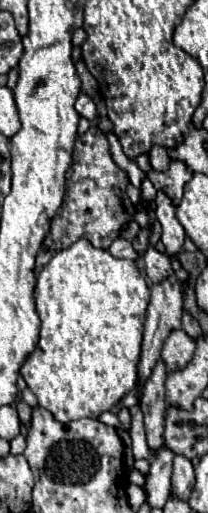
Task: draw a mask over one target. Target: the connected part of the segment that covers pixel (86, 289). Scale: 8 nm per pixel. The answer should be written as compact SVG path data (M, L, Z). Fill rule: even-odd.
M80 238L78 242L74 242L72 246L56 252L52 256L52 260L42 268L42 272L38 274L38 284L36 284L36 310L40 314L40 320L42 320L42 330L40 330L40 342L36 346L36 350L28 356L26 364L22 366L20 374L22 378L26 380L28 388L36 394L38 398L38 404L46 410L50 410L54 414L56 420L60 422L70 422L70 420L80 420L80 418L98 418L102 412L106 410L112 410L124 394L128 394L134 386L136 386L136 378L138 378L138 372L136 372L136 364L138 364L138 352L140 352L140 342L142 342L142 324L144 324L144 316L146 316L146 308L148 308L148 302L150 302L150 288L142 276L142 272L138 270L138 266L134 264L134 260L120 260L120 258L114 258L108 250L100 250L100 248L94 248L86 238Z

